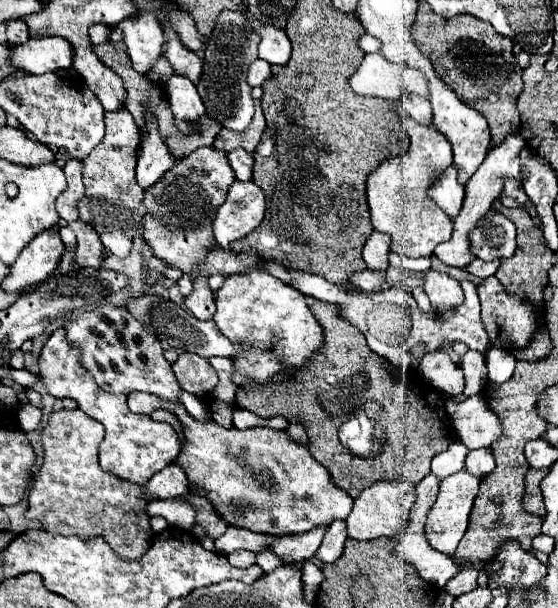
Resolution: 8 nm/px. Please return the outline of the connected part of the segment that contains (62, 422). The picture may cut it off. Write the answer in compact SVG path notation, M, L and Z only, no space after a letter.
M80 408L52 412L40 434L44 462L32 476L28 488L30 506L24 516L40 522L40 526L52 534L80 536L82 540L102 536L122 560L138 560L150 548L150 518L144 514L148 502L142 498L146 490L98 466L98 446L102 438L104 426Z

